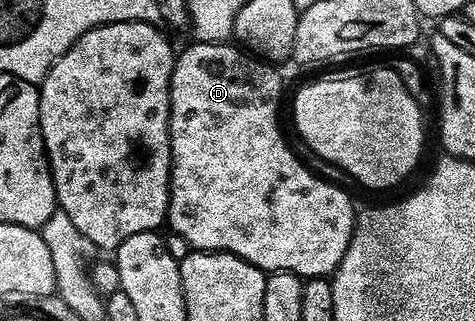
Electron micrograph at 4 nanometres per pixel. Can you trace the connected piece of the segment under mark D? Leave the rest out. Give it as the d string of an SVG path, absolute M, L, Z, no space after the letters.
M197 40L191 43L175 57L170 81L168 226L194 250L235 254L264 272L283 270L303 280L333 275L352 240L356 209L340 187L317 178L290 151L278 127L282 78L274 71L277 69L234 44Z

